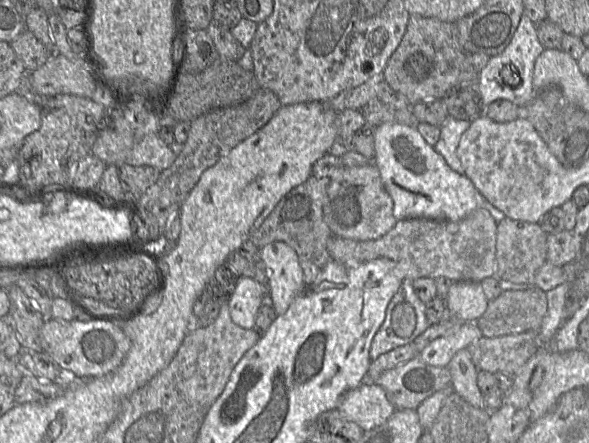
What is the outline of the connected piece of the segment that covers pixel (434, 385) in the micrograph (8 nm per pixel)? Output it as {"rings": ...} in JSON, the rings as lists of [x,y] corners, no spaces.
{"rings":[[[419,356],[382,373],[376,381],[396,410],[416,409],[435,392],[451,386],[447,366],[432,366]]]}

